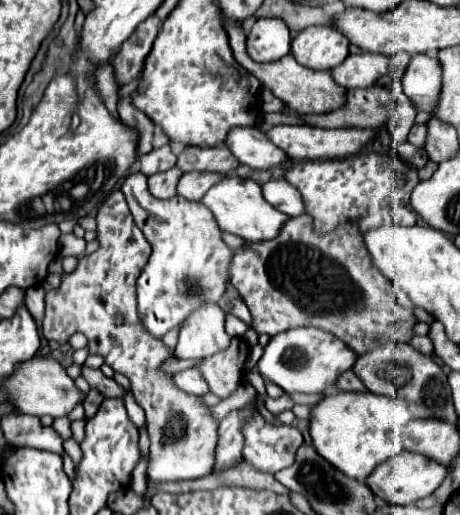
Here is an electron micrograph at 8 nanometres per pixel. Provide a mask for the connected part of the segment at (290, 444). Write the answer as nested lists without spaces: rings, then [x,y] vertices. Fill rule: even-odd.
[[[254,415],[244,425],[244,459],[256,469],[276,473],[292,465],[298,447],[302,445],[302,433],[296,427],[268,425],[262,415]]]

